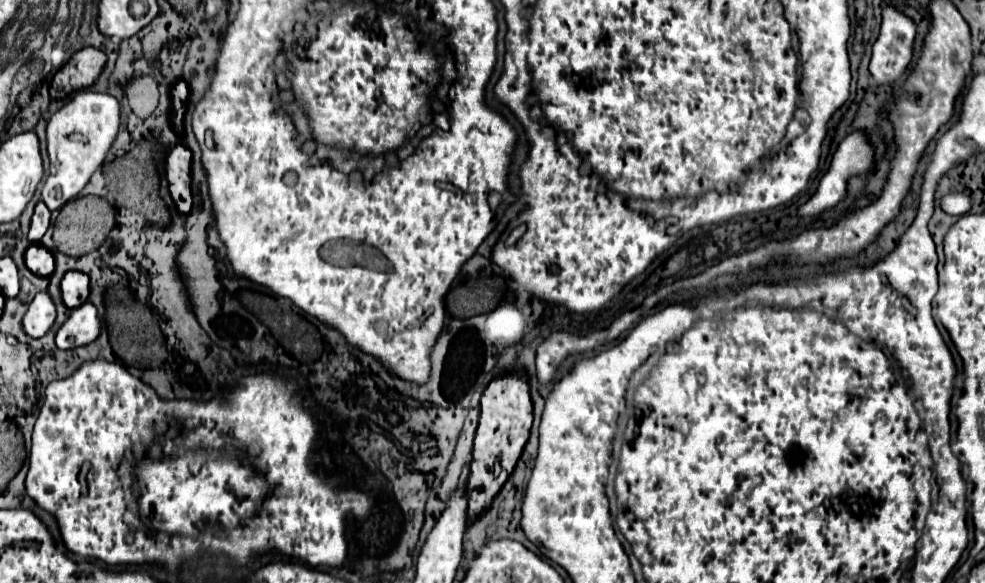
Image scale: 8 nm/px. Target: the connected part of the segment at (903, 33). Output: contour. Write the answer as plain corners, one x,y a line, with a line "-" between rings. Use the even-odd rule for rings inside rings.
888,2
882,12
882,28
870,60
870,74
874,84
892,84
904,74
912,60
916,34
918,24
898,6

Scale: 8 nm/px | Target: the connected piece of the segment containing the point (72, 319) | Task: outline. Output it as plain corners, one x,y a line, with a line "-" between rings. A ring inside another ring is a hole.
84,302
82,306
72,310
68,320
58,330
56,346
62,350
84,346
94,342
100,336
100,332
102,332
102,322
96,306
92,306
92,302

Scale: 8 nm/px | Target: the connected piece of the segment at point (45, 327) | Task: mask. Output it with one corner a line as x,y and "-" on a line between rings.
38,292
36,298
32,300
28,312
24,314
24,332
30,334
32,338
44,336
56,320
56,306
52,302
52,296
48,292

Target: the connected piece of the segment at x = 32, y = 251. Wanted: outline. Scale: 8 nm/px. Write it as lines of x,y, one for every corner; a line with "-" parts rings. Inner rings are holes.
32,244
24,254
26,266
38,274
38,276
50,276
56,270
56,260
50,250
46,250
42,244

